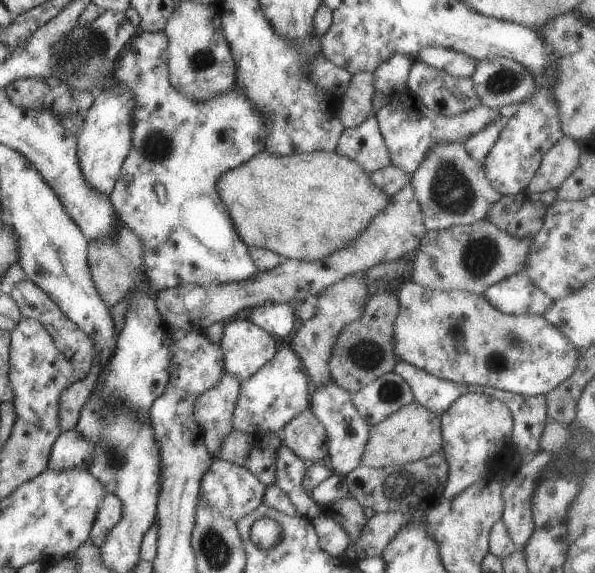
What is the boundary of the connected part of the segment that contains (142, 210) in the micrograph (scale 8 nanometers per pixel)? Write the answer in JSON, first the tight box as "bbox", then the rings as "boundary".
{"bbox":[109,31,268,292],"boundary":[[[141,31],[134,36],[130,45],[124,49],[121,56],[118,58],[117,68],[114,72],[114,80],[122,87],[132,89],[135,98],[134,114],[133,114],[133,143],[131,144],[128,156],[124,159],[120,169],[117,183],[114,190],[109,194],[109,201],[118,216],[118,220],[122,221],[143,244],[143,263],[146,268],[145,274],[148,278],[151,288],[156,292],[161,292],[170,287],[178,285],[193,284],[194,286],[206,286],[209,284],[224,284],[238,282],[249,279],[260,272],[259,268],[254,264],[249,253],[249,246],[240,238],[234,226],[231,214],[227,210],[226,204],[221,200],[218,194],[216,183],[219,177],[226,174],[229,170],[235,169],[243,162],[250,160],[252,156],[258,154],[265,146],[265,138],[268,134],[265,117],[258,109],[253,107],[253,104],[248,100],[248,97],[237,88],[235,84],[227,93],[219,93],[217,97],[211,97],[207,101],[195,101],[190,97],[185,97],[179,90],[170,84],[169,81],[169,52],[168,39],[163,31],[148,32]]]}

